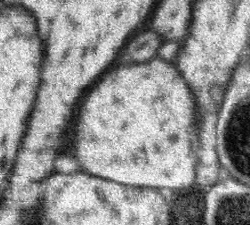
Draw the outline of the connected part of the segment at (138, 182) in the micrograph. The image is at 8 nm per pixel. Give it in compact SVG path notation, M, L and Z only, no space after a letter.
M157 56L144 63L132 63L124 66L124 68L114 68L114 72L106 71L100 77L100 80L92 86L92 92L88 96L82 98L80 102L80 110L78 116L74 118L74 126L72 126L72 138L70 138L70 148L74 152L79 165L82 167L81 171L92 176L100 176L106 180L113 180L120 184L128 186L138 186L146 188L188 188L195 184L195 166L197 161L198 150L200 150L200 129L197 128L197 122L200 116L197 116L195 109L195 96L192 94L188 83L184 81L184 76L179 73L179 70L171 62L166 62L159 59Z

